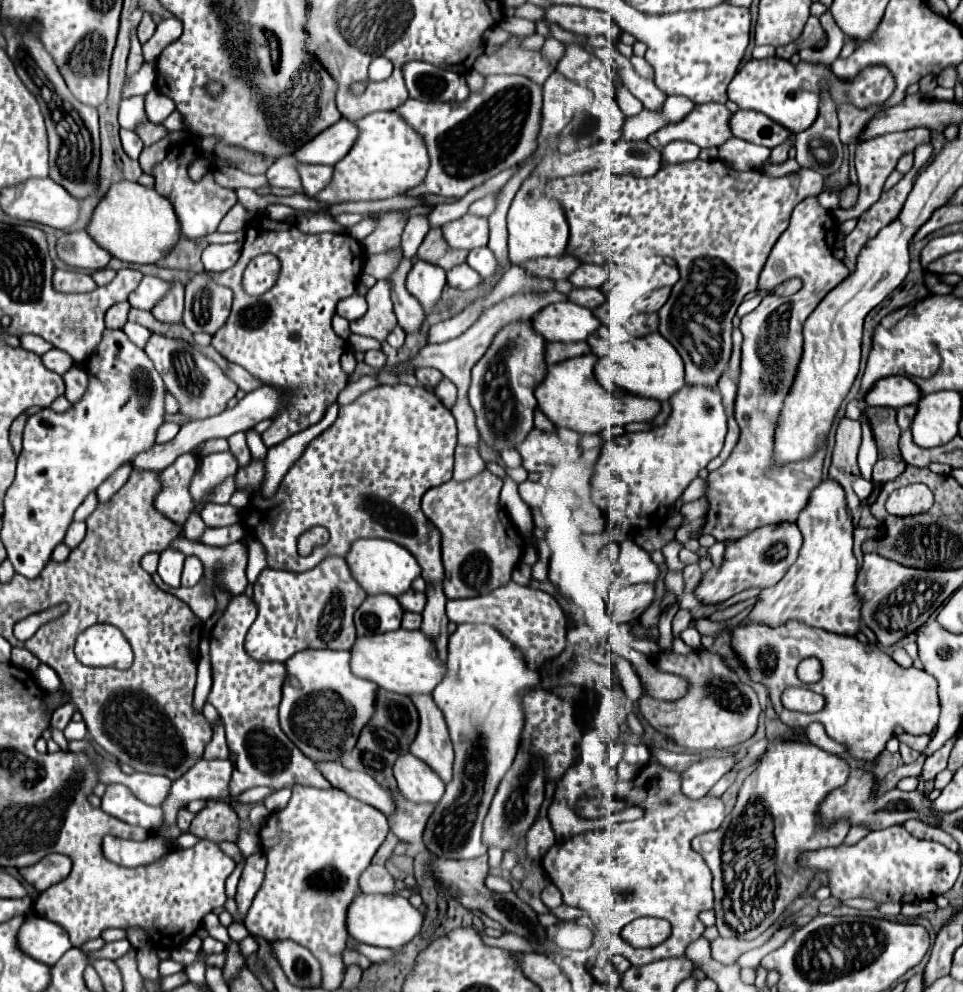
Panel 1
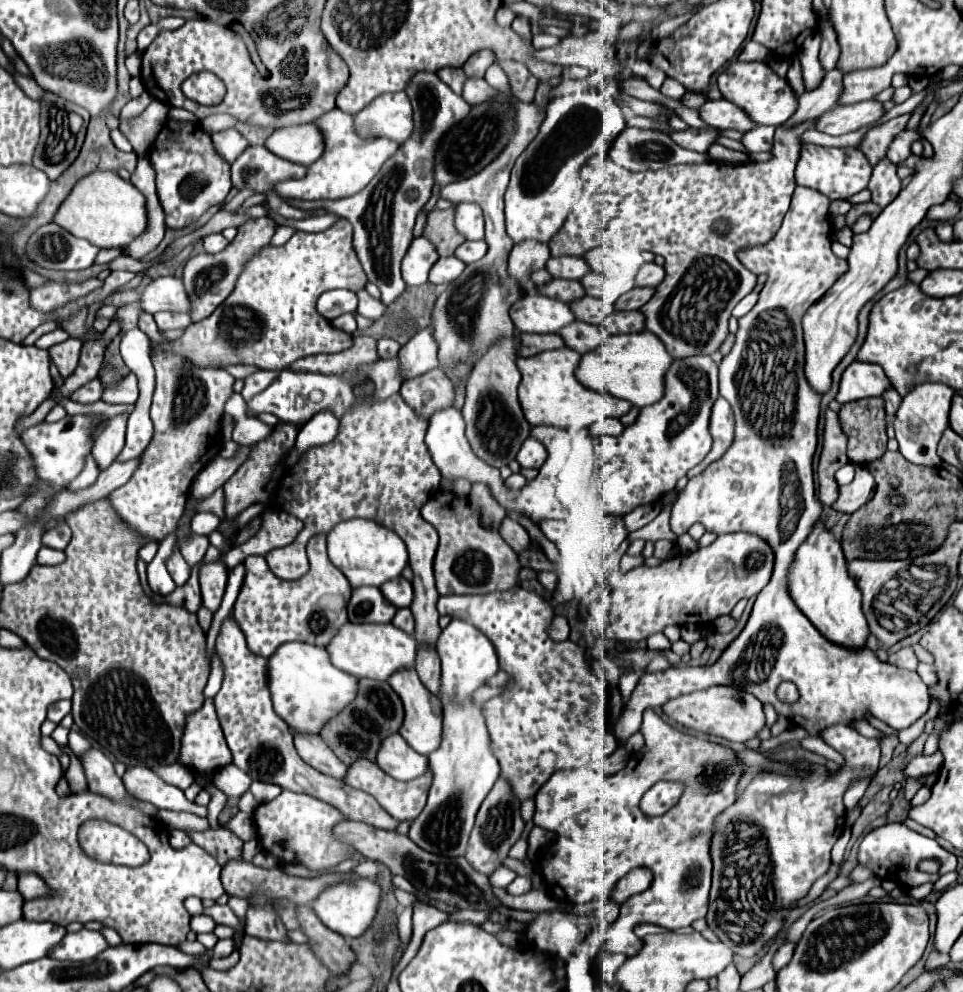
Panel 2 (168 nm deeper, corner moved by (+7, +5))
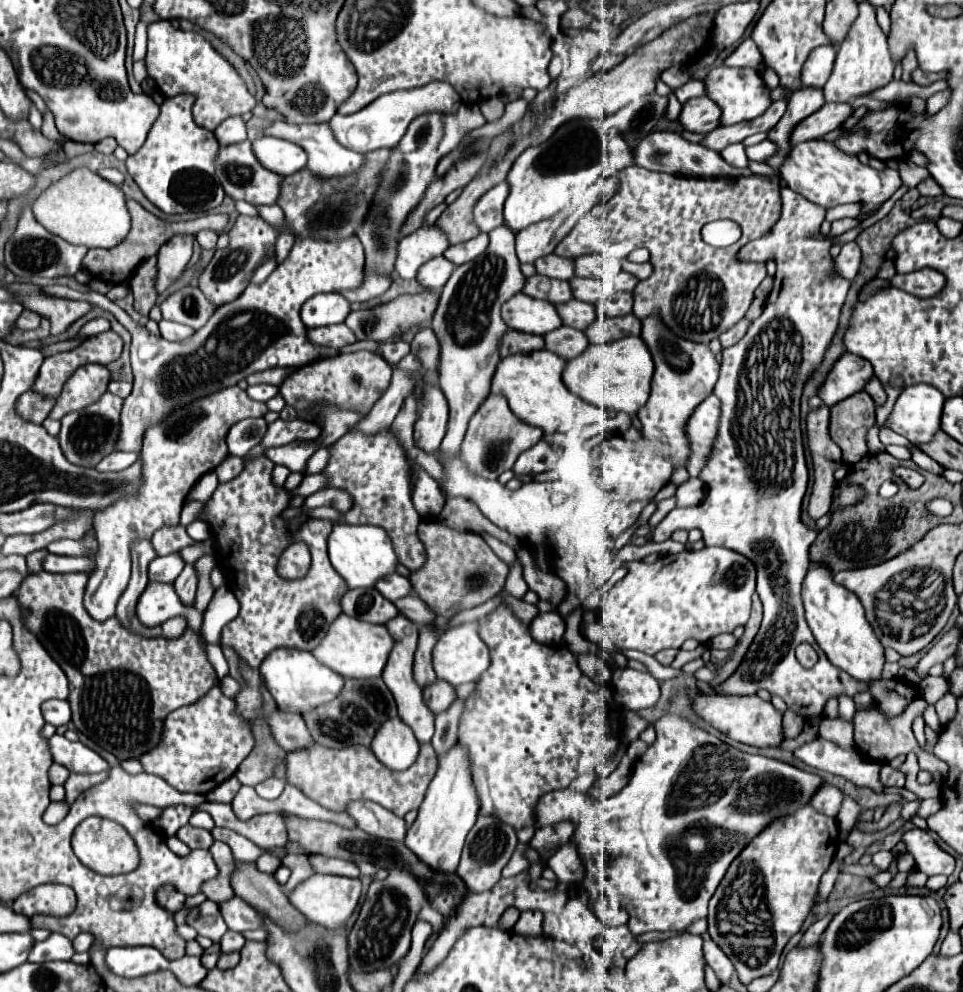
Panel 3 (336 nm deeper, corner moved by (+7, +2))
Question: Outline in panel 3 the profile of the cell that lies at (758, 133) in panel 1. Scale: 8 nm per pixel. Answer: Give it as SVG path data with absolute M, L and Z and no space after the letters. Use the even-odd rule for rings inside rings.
M707 96L689 98L681 108L679 124L683 126L683 130L709 134L709 130L717 128L717 116L719 116L719 108Z

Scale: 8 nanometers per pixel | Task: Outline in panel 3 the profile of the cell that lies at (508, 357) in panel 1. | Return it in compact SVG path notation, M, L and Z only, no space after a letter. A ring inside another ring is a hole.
M487 396L487 400L481 404L477 414L469 422L469 430L461 446L461 460L465 462L467 470L475 472L477 476L497 480L499 474L513 468L521 452L535 446L541 438L543 432L539 428L527 426L525 422L519 422L519 418L515 418L503 396Z

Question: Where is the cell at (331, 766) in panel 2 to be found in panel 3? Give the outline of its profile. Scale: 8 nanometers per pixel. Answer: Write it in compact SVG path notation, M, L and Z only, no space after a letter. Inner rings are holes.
M275 708L269 714L267 722L271 728L271 736L285 752L293 752L297 748L305 748L305 746L313 744L313 738L309 734L301 714L293 714L293 712Z

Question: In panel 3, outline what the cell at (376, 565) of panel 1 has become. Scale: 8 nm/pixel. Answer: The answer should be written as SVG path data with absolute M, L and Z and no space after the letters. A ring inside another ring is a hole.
M335 524L327 540L329 560L333 568L343 576L349 588L369 588L391 572L395 572L397 556L389 536L377 526L353 526L353 524Z

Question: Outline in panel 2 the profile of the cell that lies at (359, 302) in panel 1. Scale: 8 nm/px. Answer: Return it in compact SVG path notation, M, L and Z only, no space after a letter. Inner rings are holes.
M333 289L319 297L317 307L327 321L333 321L337 315L357 311L357 295L349 289Z

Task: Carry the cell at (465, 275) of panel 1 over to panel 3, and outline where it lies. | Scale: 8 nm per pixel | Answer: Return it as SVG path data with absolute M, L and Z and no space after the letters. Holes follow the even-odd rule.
M437 256L429 262L425 262L419 270L417 270L417 282L427 288L427 290L441 290L445 286L445 282L449 280L449 276L453 274L455 266L445 260L443 256Z

